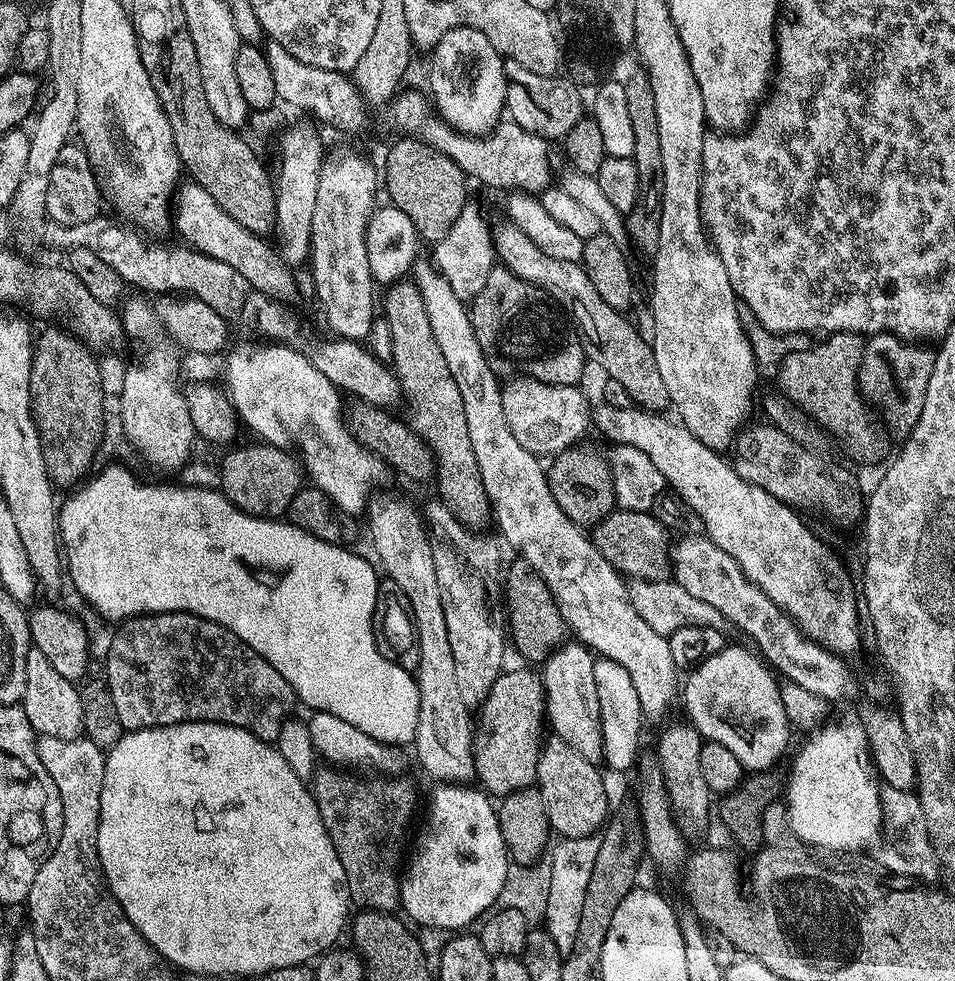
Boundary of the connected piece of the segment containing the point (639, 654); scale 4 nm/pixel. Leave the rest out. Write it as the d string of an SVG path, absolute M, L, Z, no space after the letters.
M417 259L410 276L422 294L422 302L426 302L426 314L430 318L430 330L434 330L434 342L438 342L442 358L446 358L446 366L450 366L454 382L458 382L458 394L462 394L462 410L466 410L466 430L470 432L470 442L474 446L480 481L484 484L492 505L492 516L500 523L500 532L504 535L505 542L546 582L571 635L593 653L625 667L634 682L634 689L638 692L644 716L649 721L663 721L663 716L671 710L672 703L676 700L676 687L680 684L679 678L676 677L678 669L673 655L670 654L668 637L650 630L650 626L642 622L638 610L634 610L634 606L628 601L628 584L625 577L617 572L610 562L606 562L606 558L602 558L589 533L581 525L566 518L566 514L550 494L545 465L540 465L543 463L538 457L526 450L526 446L522 446L522 442L514 438L510 426L506 426L501 383L496 382L497 373L493 372L486 362L486 354L476 337L469 309L454 294L454 290L450 290L450 282L446 282L444 275L437 272L431 259Z

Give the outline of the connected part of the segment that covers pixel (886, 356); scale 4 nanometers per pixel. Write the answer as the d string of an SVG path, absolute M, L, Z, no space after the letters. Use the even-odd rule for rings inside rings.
M877 332L867 337L860 363L860 391L873 405L884 407L882 420L893 437L908 436L918 422L926 402L926 386L930 386L930 374L934 374L935 361L936 353L931 347L903 340L892 332Z

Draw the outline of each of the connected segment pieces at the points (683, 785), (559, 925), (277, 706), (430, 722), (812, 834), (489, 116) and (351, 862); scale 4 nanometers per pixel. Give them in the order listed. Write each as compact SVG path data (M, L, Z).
M691 722L684 724L665 723L660 732L660 741L656 744L654 755L660 762L662 778L666 782L666 790L670 798L672 813L676 816L676 824L685 837L693 838L704 828L708 820L708 811L713 811L714 796L708 791L706 777L702 775L702 762L700 761L700 745L702 737Z
M583 836L576 839L561 839L557 847L553 847L548 863L551 866L549 897L546 900L544 928L552 938L562 956L572 952L575 937L578 934L588 885L601 846L601 837Z
M189 612L145 614L127 621L121 628L124 629L113 638L112 645L108 648L108 676L106 675L106 683L110 694L113 696L118 720L124 730L159 728L161 724L209 720L215 724L233 724L239 728L247 728L249 732L253 732L258 738L269 742L279 741L280 731L284 723L293 715L292 707L297 707L296 691L292 689L290 682L286 682L286 678L282 678L282 674L278 674L278 670L274 670L274 666L270 666L270 662L266 662L266 658L262 658L253 648L246 646L246 642L242 642L242 638L238 638L230 630L210 622L204 616L195 616Z
M373 495L366 505L367 516L375 559L378 564L380 559L383 575L402 586L402 594L406 594L416 619L416 643L420 654L414 673L418 686L416 756L436 782L462 784L471 781L476 774L474 716L468 713L470 705L462 698L462 689L458 687L454 654L450 650L450 637L446 635L446 614L442 614L442 590L438 586L432 553L434 544L428 541L429 529L421 513L419 516L398 496Z
M856 720L831 722L809 731L804 745L796 752L792 760L792 769L786 776L786 800L788 796L788 824L804 846L813 844L816 848L825 848L828 852L856 852L867 844L872 844L882 836L882 813L880 810L881 785L878 783L874 764L870 759L868 735L863 723Z
M465 27L452 29L445 34L431 50L430 57L432 57L432 69L428 72L428 84L432 87L430 96L434 101L435 111L447 124L454 126L459 132L465 132L467 136L487 136L497 124L501 123L506 112L507 76L504 73L504 57L498 50L494 50L486 34Z
M324 766L314 777L314 795L316 805L322 814L322 822L330 834L330 842L334 842L334 850L338 850L338 862L342 862L342 870L346 870L348 894L357 909L376 912L395 913L400 908L400 881L402 864L400 855L404 852L404 835L408 832L408 823L416 812L416 792L404 778L388 778L381 792L368 792L364 784L356 780L347 780L347 775Z

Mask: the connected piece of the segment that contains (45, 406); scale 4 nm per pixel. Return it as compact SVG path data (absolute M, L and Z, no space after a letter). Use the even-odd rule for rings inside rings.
M48 328L35 337L30 370L32 416L36 419L48 477L57 489L71 489L93 471L92 463L103 442L102 402L106 393L100 389L100 364L92 357L93 349L64 328Z

